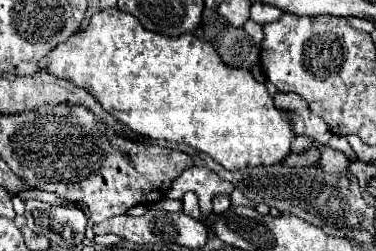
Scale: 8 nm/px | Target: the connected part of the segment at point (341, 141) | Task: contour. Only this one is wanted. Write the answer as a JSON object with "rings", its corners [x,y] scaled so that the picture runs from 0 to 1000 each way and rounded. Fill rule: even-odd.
{"rings":[[[886,534],[872,566],[872,578],[880,590],[891,598],[902,598],[912,606],[915,614],[920,614],[920,622],[931,629],[936,645],[944,645],[949,637],[949,622],[936,598],[936,590],[931,586],[923,562],[923,550],[918,542],[896,542]]]}

